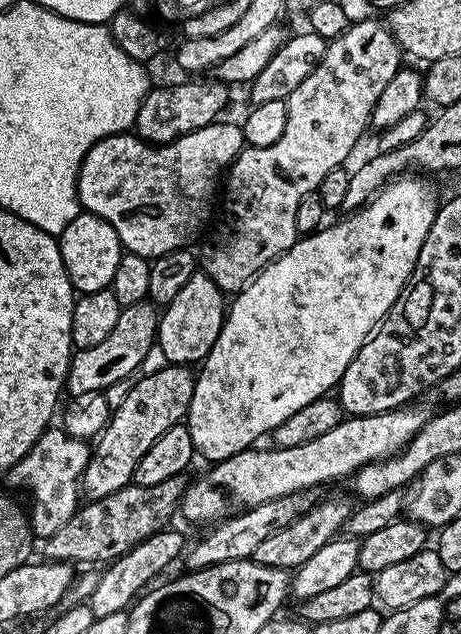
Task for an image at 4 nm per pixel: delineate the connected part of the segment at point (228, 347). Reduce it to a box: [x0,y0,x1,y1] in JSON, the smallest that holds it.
[185,175,437,463]

